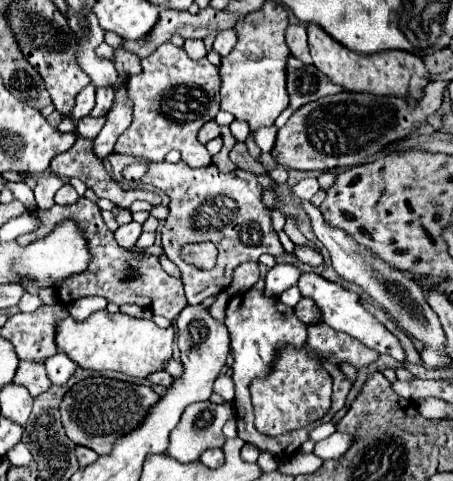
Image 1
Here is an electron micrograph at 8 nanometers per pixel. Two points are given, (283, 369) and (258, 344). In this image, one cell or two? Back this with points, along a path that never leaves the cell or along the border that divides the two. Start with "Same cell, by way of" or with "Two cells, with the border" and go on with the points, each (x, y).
Two cells, with the border (307, 337), (303, 347), (287, 346), (280, 348), (275, 363), (272, 364), (271, 372), (266, 377), (259, 377), (250, 384), (251, 393)

